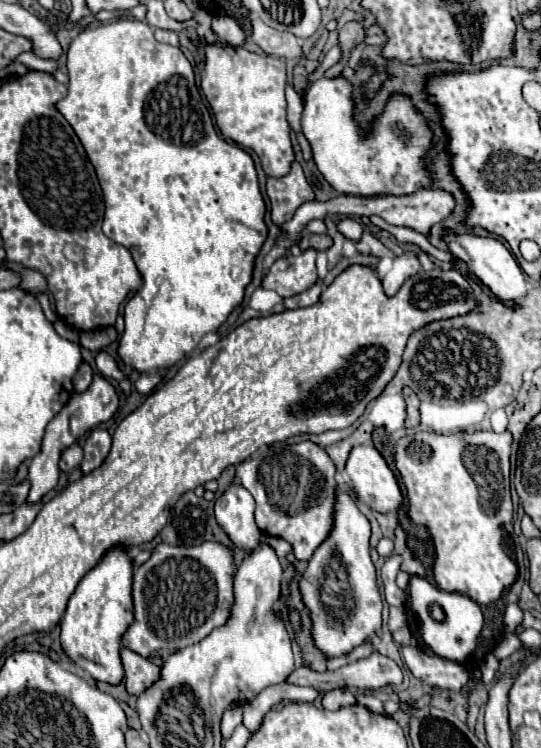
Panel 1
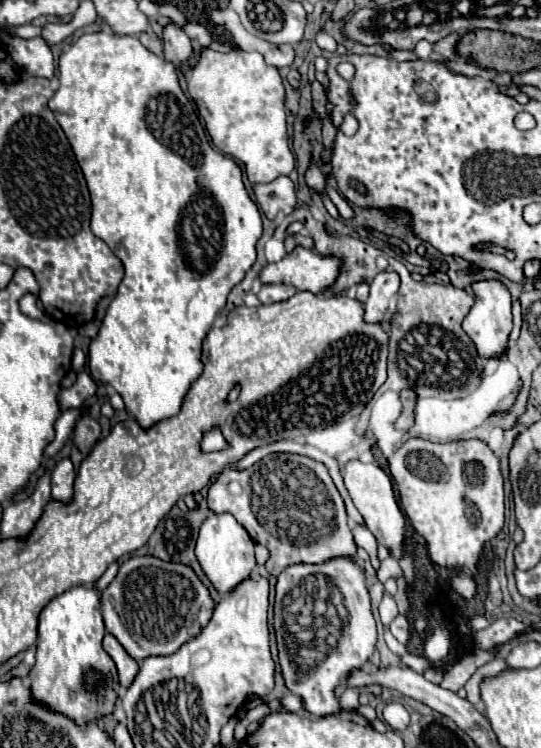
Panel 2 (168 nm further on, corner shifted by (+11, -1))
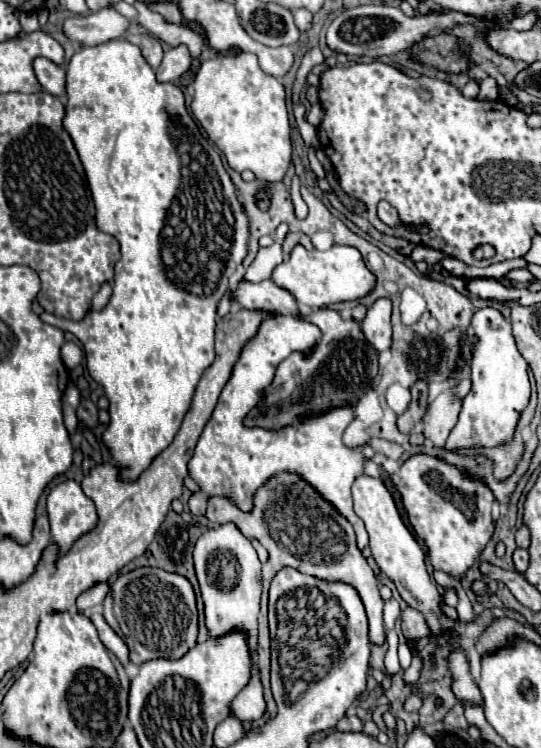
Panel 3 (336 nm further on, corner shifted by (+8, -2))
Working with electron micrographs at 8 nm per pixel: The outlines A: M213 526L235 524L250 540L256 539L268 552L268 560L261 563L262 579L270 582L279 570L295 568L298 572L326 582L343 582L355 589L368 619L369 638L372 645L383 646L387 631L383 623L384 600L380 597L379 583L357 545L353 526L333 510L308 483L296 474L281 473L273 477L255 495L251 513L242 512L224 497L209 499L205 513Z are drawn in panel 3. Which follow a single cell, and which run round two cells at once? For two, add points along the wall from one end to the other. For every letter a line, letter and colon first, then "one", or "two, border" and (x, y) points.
A: one

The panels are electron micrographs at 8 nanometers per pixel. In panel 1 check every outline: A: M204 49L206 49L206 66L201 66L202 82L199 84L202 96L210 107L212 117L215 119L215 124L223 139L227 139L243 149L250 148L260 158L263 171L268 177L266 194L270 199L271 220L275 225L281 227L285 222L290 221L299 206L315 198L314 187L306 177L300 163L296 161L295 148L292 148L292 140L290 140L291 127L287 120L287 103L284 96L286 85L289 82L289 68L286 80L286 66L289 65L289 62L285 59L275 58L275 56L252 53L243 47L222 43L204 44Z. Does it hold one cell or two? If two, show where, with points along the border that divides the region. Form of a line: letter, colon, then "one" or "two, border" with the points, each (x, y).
A: two, border (295, 160), (291, 164), (289, 171), (284, 175), (268, 177)

